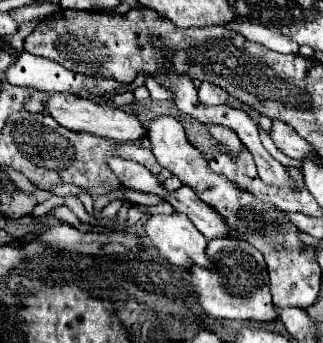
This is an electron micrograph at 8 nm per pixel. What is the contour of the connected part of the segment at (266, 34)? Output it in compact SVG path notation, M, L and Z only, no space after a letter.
M233 20L223 25L227 30L234 30L243 34L247 40L253 40L253 42L259 42L275 52L281 52L281 54L297 54L299 52L299 46L289 42L289 38L281 38L281 34L277 34L277 30L269 30L261 24L253 24L253 22L239 22L239 20Z

